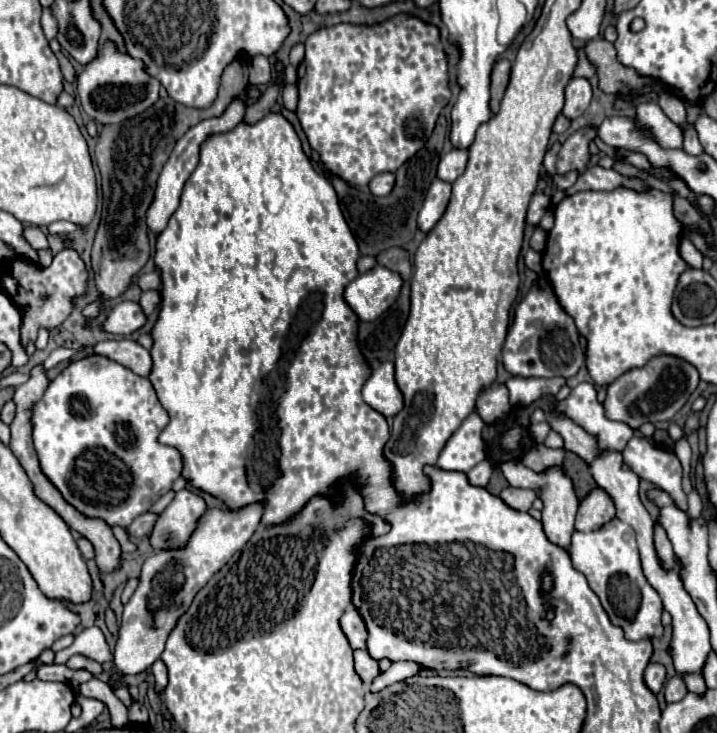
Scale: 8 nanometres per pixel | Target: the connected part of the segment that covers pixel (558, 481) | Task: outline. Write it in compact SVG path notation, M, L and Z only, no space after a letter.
M504 461L500 463L500 471L504 473L504 477L508 479L508 483L512 487L524 487L524 489L532 489L538 493L538 497L542 499L544 507L542 507L542 525L544 531L548 535L548 539L556 545L568 547L570 545L570 535L574 531L574 517L576 517L576 509L578 509L578 497L574 491L574 483L572 479L566 475L562 465L552 465L544 471L532 471L526 469L520 461Z

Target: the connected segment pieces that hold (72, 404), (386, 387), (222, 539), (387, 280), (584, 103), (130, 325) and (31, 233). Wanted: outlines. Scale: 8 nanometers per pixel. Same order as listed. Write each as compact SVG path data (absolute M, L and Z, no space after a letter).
M88 355L72 361L34 405L32 437L42 471L70 505L86 517L100 517L108 525L126 529L138 515L146 513L164 493L168 493L172 483L180 477L180 453L174 447L158 443L158 435L166 425L168 413L146 377L132 373L108 357Z
M384 361L372 371L370 379L362 387L362 397L372 409L382 413L386 419L392 419L404 409L404 397L396 385L392 363Z
M262 503L248 505L238 513L228 509L208 509L198 521L186 549L156 553L146 559L140 583L124 607L124 617L118 633L118 643L114 651L114 663L122 673L140 673L160 657L170 629L174 629L178 617L190 607L194 595L210 581L210 577L220 571L228 559L246 545L246 541L256 531L262 517Z
M376 265L346 287L344 299L360 321L376 321L396 303L402 283L398 273Z
M574 77L566 85L566 103L564 103L562 115L566 115L568 119L580 117L586 111L586 107L590 105L590 99L592 99L592 87L590 87L588 79Z
M122 301L106 317L106 321L102 323L102 331L114 333L114 335L130 335L136 329L140 329L144 323L146 323L146 317L140 305L134 301Z
M24 227L24 239L34 247L34 249L46 249L48 247L48 241L46 241L46 235L38 229L38 227Z

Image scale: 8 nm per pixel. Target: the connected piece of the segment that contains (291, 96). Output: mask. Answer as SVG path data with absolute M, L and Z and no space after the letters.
M284 85L282 97L284 97L284 107L290 109L290 111L296 111L296 105L298 105L298 89L296 89L296 85Z

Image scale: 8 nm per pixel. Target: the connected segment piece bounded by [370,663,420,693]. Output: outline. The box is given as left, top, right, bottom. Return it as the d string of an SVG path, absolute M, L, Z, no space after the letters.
M392 663L392 667L390 667L386 673L378 675L378 677L370 683L370 691L376 693L378 689L384 689L384 687L396 683L396 681L406 679L406 677L412 677L412 675L418 673L418 671L420 671L420 665L414 665L414 663Z

